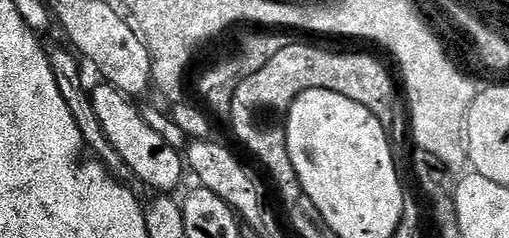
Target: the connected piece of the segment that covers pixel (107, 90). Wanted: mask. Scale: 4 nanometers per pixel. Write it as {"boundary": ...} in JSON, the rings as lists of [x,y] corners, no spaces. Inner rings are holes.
{"boundary":[[[99,84],[91,87],[90,97],[98,124],[106,134],[106,140],[114,146],[114,152],[126,160],[126,168],[130,168],[133,179],[138,183],[145,182],[152,192],[172,192],[172,189],[186,178],[186,162],[181,151],[175,150],[166,141],[154,132],[150,125],[143,119],[141,107],[136,107],[131,97],[120,93],[113,86]]]}

